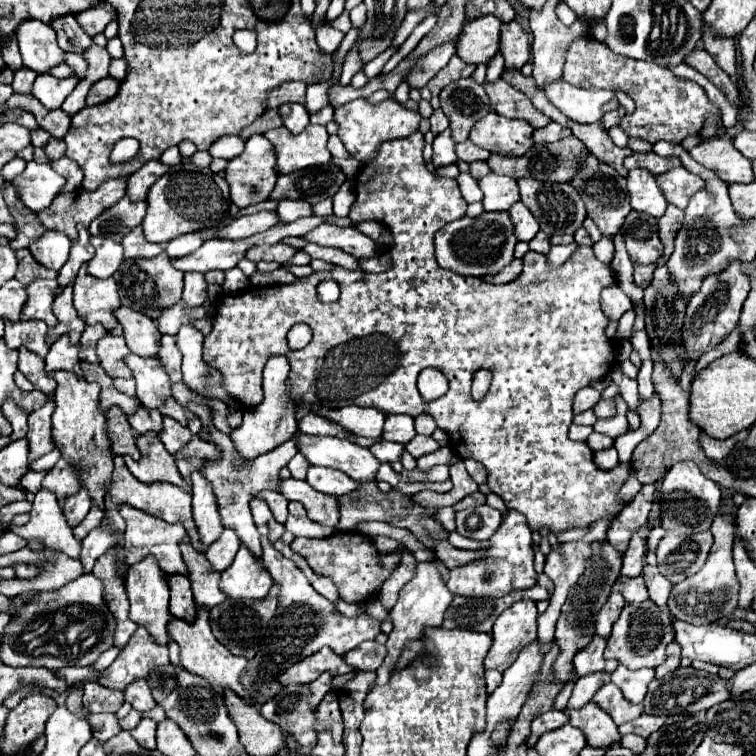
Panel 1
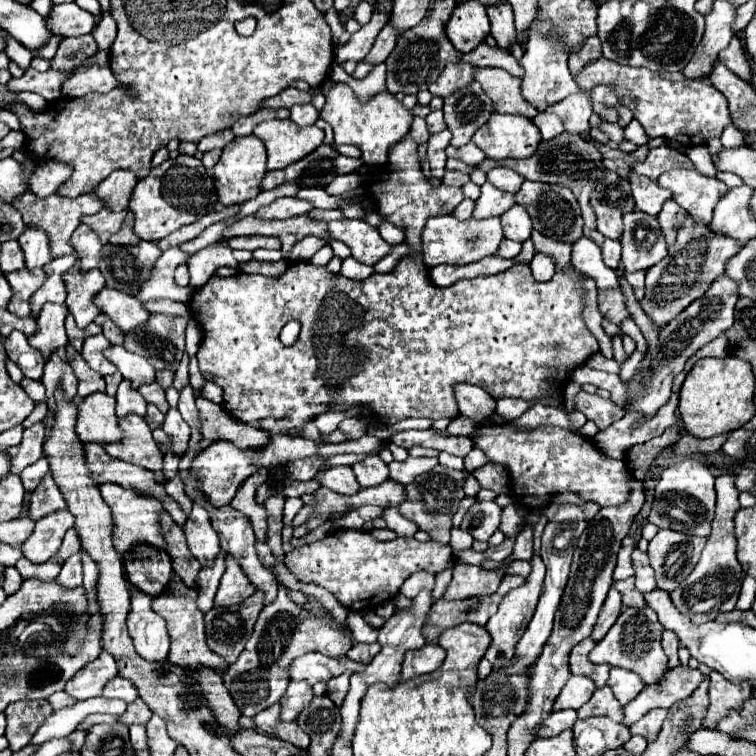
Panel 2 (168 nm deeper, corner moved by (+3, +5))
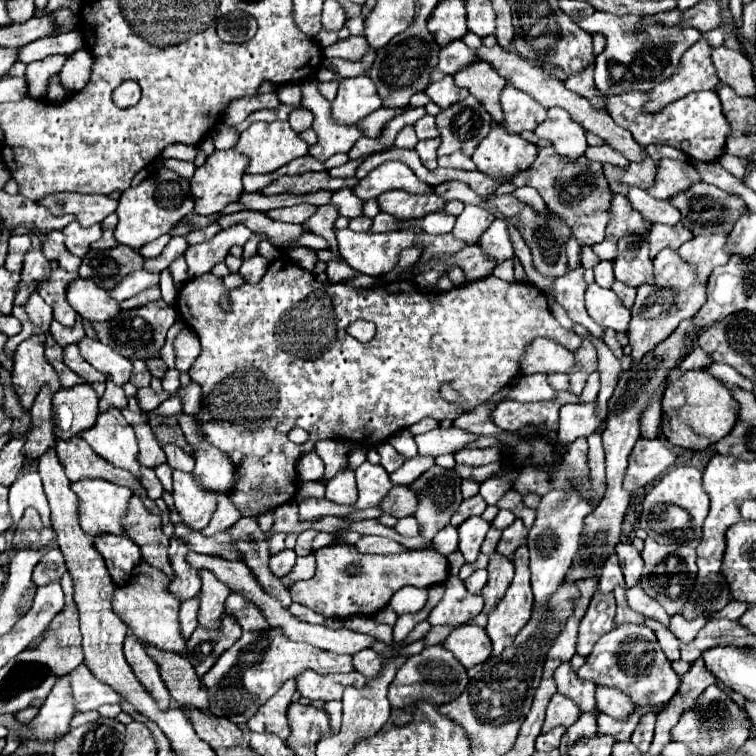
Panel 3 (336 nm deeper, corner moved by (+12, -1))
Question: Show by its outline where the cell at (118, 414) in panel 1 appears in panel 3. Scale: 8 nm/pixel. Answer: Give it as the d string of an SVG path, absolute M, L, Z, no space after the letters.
M78 384L68 390L60 390L52 400L54 418L56 418L56 436L70 440L72 436L82 434L92 428L98 418L98 394L90 384Z

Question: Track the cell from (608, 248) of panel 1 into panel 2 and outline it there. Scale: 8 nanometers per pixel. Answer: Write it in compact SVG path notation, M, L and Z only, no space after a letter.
M605 240L601 250L603 250L605 266L611 270L617 270L619 262L621 262L621 242L619 240Z

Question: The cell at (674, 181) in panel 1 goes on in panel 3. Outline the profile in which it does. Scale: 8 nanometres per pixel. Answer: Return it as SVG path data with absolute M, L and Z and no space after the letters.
M696 182L696 184L690 184L684 192L678 192L676 196L672 196L672 202L680 214L682 214L682 224L692 232L692 234L712 234L712 232L730 232L734 222L738 220L738 216L746 210L744 206L744 200L740 196L734 196L734 194L728 194L712 184L706 184L706 182Z

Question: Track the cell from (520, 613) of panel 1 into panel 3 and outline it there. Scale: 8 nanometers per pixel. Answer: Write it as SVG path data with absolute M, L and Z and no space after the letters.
M520 546L514 552L516 576L498 602L498 606L488 614L486 632L492 640L492 656L500 656L506 646L512 646L516 634L526 626L532 614L532 588L528 576L528 548Z

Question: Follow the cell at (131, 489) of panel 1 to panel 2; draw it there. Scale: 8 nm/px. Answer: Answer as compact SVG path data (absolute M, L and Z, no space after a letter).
M89 442L83 444L83 452L85 452L85 460L87 460L87 468L91 472L91 478L101 484L101 482L115 482L119 486L137 490L139 494L157 498L163 508L167 510L167 514L179 524L185 524L185 514L179 508L179 504L169 498L169 494L165 494L165 488L155 482L153 474L149 474L149 470L141 468L141 466L133 466L133 464L125 464L117 458L109 458L109 454L105 454L101 444Z

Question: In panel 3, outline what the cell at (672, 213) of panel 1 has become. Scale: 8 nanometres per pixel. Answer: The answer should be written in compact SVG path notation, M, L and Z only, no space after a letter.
M652 224L648 242L650 242L650 256L656 258L656 254L664 248L674 248L678 250L684 242L692 240L692 232L688 232L682 224Z

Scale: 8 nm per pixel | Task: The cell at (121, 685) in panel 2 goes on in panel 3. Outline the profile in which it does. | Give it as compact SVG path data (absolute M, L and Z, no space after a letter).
M84 664L72 672L72 694L78 710L96 710L102 704L122 704L122 698L112 688L98 682Z

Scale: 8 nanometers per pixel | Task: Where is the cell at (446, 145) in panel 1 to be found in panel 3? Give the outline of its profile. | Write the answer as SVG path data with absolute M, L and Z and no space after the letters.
M432 138L432 140L420 140L416 144L416 152L420 154L420 160L422 164L428 168L428 170L434 170L438 166L436 162L436 148L440 146L440 138Z

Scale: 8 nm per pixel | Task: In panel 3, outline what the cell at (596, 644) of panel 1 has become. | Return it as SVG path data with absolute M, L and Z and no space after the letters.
M564 662L560 664L560 668L556 668L554 680L556 680L558 692L572 698L582 712L588 712L592 710L592 706L596 706L596 698L594 698L596 684L592 684L592 680L580 680L572 670L570 662Z

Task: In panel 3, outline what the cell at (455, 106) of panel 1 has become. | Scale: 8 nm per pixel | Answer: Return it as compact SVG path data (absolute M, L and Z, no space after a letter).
M468 96L466 100L442 110L436 116L436 128L442 138L438 148L440 156L456 150L470 156L492 128L492 118L474 96Z

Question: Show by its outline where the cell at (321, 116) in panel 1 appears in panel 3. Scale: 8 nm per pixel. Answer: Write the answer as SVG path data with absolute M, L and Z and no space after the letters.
M284 84L278 90L278 98L290 106L302 106L302 90L298 84Z

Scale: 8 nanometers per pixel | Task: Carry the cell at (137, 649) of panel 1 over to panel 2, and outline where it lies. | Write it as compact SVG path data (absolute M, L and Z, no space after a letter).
M101 652L97 660L83 666L75 676L65 684L65 692L75 700L87 700L101 696L101 690L107 680L117 676L115 658L109 652Z

